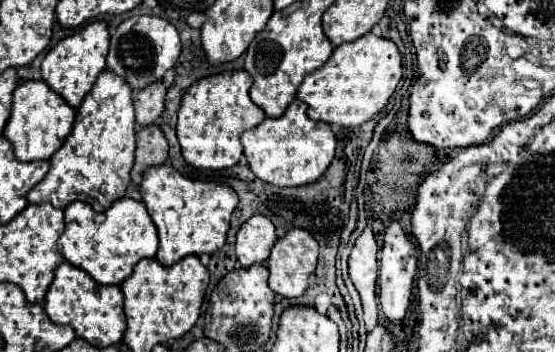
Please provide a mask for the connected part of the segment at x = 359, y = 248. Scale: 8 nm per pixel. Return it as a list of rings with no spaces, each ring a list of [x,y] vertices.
[[[366,226],[356,238],[352,254],[348,258],[350,280],[362,298],[366,330],[372,330],[378,322],[378,298],[376,298],[376,280],[378,280],[378,244],[372,232],[372,226]]]

